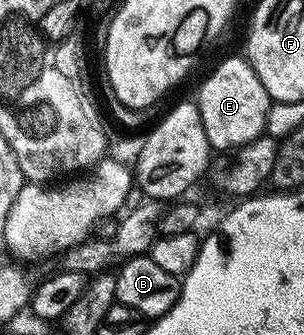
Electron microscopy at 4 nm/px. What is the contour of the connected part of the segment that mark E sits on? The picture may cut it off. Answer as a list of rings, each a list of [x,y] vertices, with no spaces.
[[[229,56],[222,64],[215,65],[213,73],[202,82],[195,95],[197,109],[203,118],[203,130],[207,130],[207,142],[213,150],[241,148],[266,135],[265,123],[271,105],[269,95],[248,59],[238,56]]]

